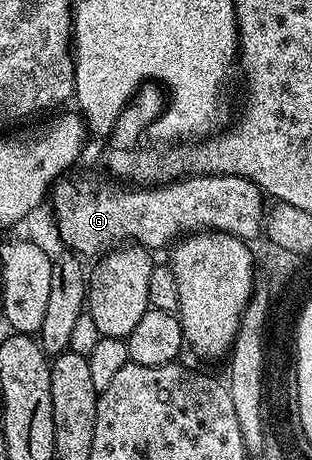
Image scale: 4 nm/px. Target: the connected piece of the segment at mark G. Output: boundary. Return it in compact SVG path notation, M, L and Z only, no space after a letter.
M74 173L55 182L49 205L51 201L55 208L60 239L70 252L83 259L98 258L120 243L134 243L152 251L166 250L176 239L192 231L232 233L251 243L255 232L265 225L263 190L237 175L188 175L178 181L132 187L115 179L102 181L91 173Z

